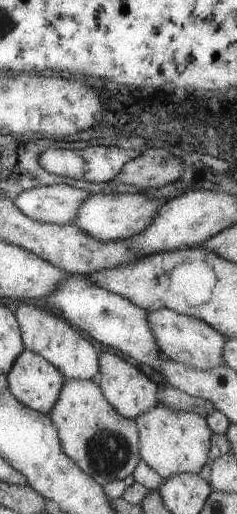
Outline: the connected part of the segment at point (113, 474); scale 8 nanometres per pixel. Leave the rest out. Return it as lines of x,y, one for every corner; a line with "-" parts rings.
65,379
49,418
58,430
63,453
101,487
113,480
123,481
139,463
140,443
134,420
123,418
107,403
96,379

